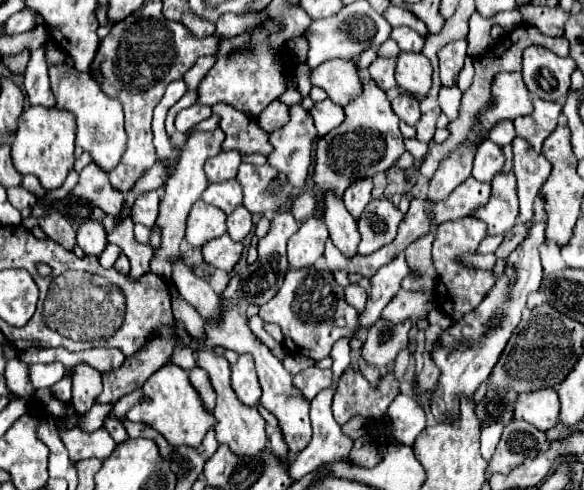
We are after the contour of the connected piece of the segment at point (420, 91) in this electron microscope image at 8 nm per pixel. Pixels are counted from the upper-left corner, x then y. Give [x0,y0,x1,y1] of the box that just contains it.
[396,52,432,96]

